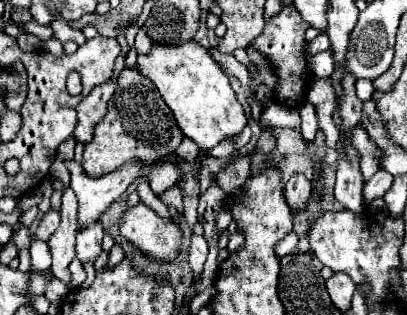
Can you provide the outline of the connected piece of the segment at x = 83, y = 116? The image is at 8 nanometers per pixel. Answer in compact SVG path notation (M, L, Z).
M110 78L104 84L98 84L84 100L76 106L78 112L78 126L74 130L74 138L80 142L90 142L94 136L94 128L102 122L106 112L106 102L116 90L116 78Z

